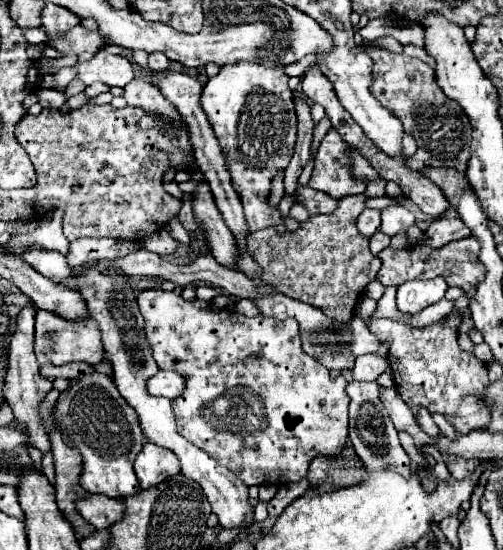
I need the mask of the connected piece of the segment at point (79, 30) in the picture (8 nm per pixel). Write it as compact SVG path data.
M77 25L73 31L67 31L63 37L49 39L47 43L63 55L81 55L83 51L89 51L95 55L107 45L107 41L99 37L99 31L89 31L83 25Z

